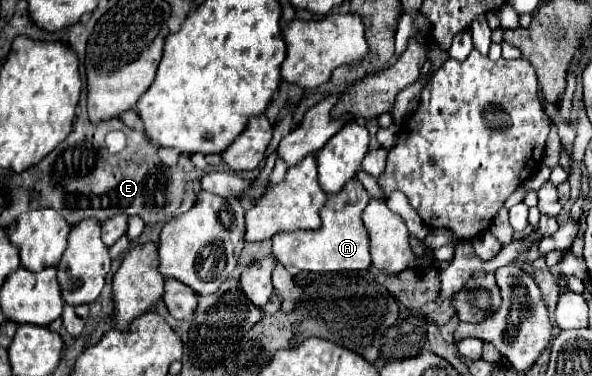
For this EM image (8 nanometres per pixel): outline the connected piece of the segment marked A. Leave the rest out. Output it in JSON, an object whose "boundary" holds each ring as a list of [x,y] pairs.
{"boundary":[[[352,178],[346,182],[342,192],[328,196],[320,208],[322,226],[318,230],[296,230],[278,232],[272,238],[272,254],[282,266],[298,266],[310,272],[338,272],[338,270],[362,270],[372,264],[368,250],[368,234],[362,226],[362,210],[368,206],[370,196],[364,186]]]}

